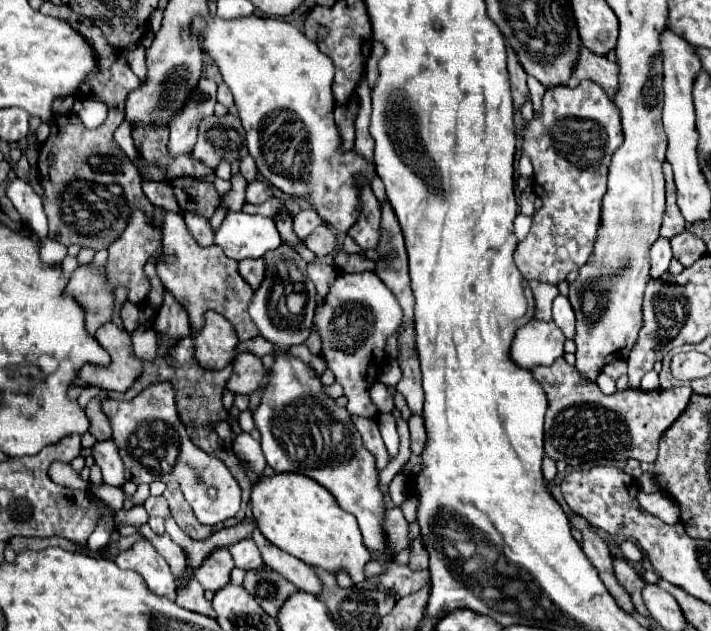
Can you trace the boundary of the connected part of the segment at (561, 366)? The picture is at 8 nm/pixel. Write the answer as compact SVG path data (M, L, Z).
M558 358L552 366L538 366L536 370L532 370L532 376L536 378L536 382L544 388L544 394L548 398L548 412L546 412L546 426L544 426L544 452L546 456L550 456L552 460L564 460L568 466L580 466L580 464L586 464L586 462L598 462L600 458L604 460L628 460L628 458L636 458L638 462L656 462L658 458L658 444L660 444L660 438L662 434L676 422L676 418L686 410L688 402L690 402L690 396L694 394L692 388L670 388L670 390L654 390L654 392L644 392L644 390L624 390L624 392L616 392L612 396L606 396L600 392L600 388L596 384L590 384L590 382L584 382L578 374L576 374L576 368L570 366L564 358Z

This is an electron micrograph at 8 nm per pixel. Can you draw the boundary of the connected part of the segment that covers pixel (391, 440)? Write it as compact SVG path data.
M380 414L378 416L378 426L384 438L384 444L390 452L390 456L398 454L398 432L396 432L396 418L392 414Z

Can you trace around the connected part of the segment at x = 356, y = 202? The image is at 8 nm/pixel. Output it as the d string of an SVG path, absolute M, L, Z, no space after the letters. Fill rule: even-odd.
M252 14L232 22L220 22L218 16L208 16L208 22L196 22L196 26L192 26L192 34L202 38L204 52L218 64L224 82L234 94L234 104L246 130L248 150L256 160L258 172L282 192L310 202L318 216L336 232L348 232L360 216L360 188L374 180L376 170L372 162L364 160L354 150L340 152L342 138L334 122L332 60L322 54L304 32L278 18L260 18Z

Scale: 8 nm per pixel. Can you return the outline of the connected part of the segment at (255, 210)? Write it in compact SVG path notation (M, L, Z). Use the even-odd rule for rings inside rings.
M275 197L270 198L261 205L253 205L246 202L242 207L242 211L247 214L261 214L270 218L274 218L274 214L278 214L283 210L283 202Z

